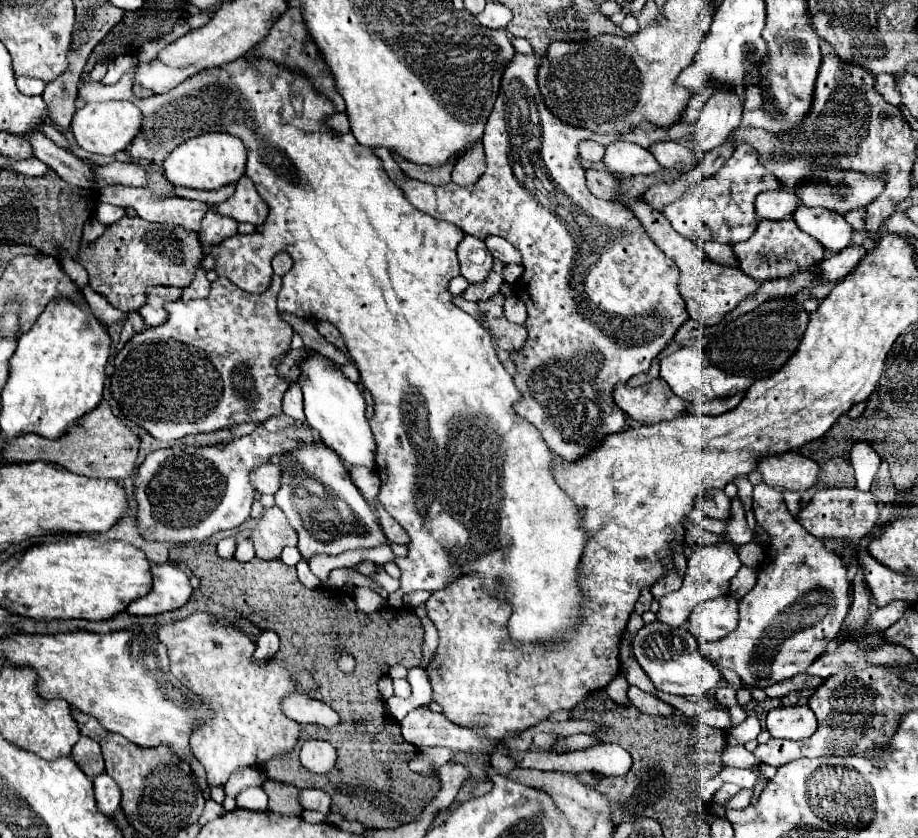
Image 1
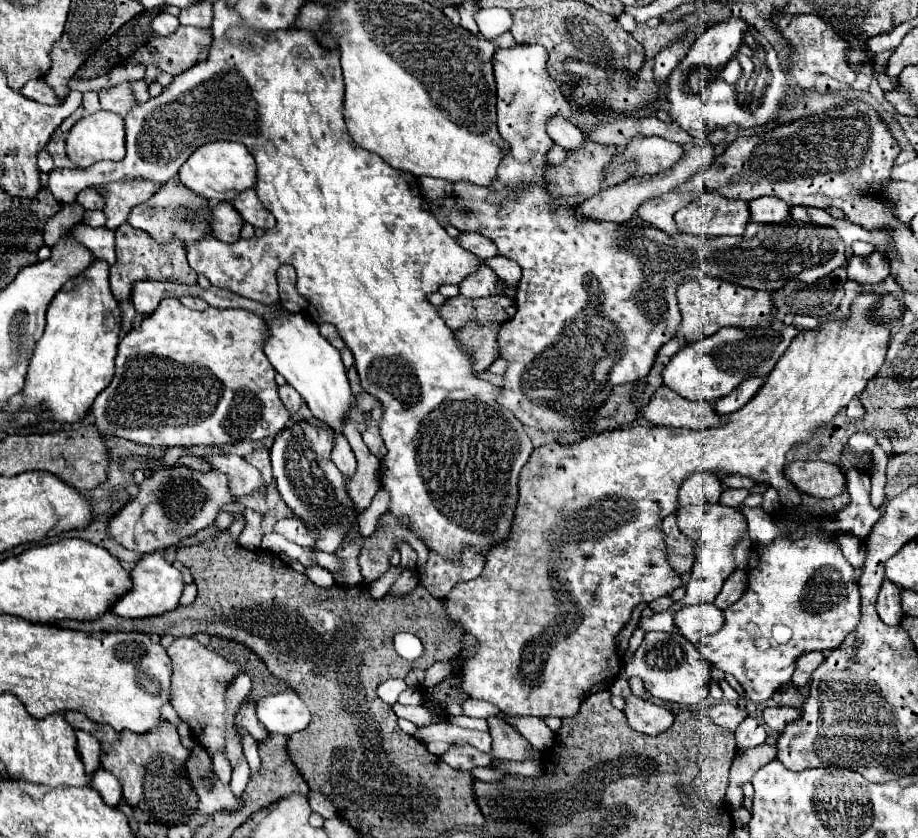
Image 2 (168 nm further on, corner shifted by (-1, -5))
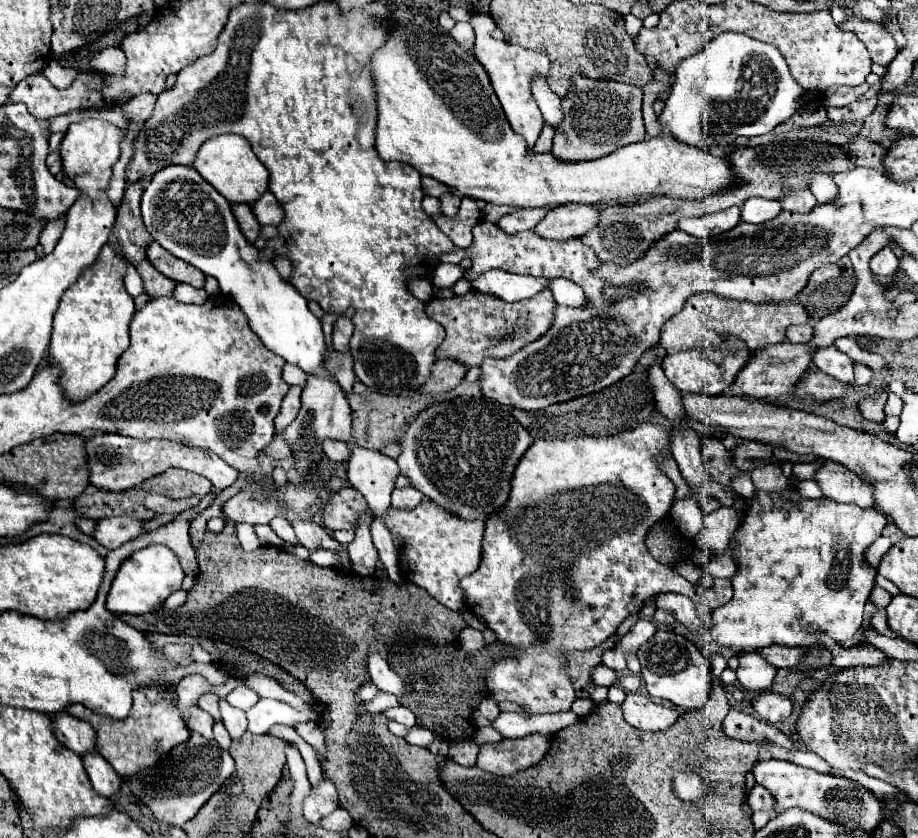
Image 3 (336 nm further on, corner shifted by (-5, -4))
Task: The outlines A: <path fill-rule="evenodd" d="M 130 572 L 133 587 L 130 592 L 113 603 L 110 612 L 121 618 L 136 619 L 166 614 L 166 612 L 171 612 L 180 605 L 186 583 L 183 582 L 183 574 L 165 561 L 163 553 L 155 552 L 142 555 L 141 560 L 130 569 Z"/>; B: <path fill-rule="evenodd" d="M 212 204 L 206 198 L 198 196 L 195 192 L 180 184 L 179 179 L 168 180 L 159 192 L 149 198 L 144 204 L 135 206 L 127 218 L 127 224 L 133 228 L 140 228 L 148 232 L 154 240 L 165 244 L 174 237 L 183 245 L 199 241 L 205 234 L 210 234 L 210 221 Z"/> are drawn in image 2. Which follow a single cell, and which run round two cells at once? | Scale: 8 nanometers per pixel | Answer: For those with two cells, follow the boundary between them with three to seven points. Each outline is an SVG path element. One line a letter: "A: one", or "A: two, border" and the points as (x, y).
A: one
B: one

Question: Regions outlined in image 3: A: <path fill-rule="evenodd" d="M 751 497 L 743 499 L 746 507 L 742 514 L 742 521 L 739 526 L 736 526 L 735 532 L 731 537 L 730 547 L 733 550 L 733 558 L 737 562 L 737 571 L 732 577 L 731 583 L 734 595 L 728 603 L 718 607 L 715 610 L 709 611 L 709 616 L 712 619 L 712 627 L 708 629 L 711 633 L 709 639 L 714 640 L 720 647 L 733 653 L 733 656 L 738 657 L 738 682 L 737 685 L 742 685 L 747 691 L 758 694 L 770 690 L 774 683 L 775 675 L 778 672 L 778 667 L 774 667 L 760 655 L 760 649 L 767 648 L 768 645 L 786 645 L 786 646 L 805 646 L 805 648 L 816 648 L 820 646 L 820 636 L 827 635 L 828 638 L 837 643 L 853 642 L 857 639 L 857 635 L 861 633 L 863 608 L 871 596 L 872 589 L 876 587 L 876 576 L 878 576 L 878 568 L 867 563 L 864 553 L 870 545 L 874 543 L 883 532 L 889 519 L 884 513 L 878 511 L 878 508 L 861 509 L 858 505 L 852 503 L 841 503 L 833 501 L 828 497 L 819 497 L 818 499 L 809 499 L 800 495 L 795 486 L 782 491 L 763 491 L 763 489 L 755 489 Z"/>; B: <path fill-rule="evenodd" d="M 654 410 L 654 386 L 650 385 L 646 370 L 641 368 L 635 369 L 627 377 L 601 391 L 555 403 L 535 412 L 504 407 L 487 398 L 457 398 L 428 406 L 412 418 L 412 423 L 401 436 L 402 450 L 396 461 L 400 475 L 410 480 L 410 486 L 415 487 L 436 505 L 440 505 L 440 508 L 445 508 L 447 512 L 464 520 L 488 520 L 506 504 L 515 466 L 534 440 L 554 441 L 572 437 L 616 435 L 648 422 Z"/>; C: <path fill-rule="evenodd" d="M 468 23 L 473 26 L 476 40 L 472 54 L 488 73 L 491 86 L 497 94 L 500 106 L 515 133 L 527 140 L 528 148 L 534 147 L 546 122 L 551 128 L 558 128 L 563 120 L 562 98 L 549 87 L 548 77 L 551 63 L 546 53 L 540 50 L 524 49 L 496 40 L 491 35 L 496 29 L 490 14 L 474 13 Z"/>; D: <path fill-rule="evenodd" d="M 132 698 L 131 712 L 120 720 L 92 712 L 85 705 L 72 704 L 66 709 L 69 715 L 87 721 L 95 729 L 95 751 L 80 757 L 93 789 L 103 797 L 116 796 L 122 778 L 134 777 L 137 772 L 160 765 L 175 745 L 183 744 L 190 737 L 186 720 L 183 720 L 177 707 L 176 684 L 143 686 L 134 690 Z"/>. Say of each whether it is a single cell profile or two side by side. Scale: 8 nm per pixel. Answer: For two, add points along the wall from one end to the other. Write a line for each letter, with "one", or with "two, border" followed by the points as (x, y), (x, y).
A: one
B: two, border (508, 408), (510, 414), (533, 440)
C: two, border (544, 77), (537, 74), (530, 82), (531, 94), (544, 121)
D: two, border (95, 750), (109, 763), (122, 777)

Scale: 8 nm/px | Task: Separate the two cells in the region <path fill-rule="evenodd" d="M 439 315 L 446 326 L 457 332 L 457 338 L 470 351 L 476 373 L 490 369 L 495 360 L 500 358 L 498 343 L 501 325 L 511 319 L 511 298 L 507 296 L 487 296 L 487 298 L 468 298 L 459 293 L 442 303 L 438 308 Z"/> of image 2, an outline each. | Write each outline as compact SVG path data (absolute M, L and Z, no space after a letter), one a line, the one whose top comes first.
M459 293L442 303L438 312L446 326L458 332L470 321L480 324L507 322L511 319L511 298L498 295L468 298Z
M470 321L458 330L457 338L470 351L476 373L489 370L495 360L500 358L498 335L501 325L502 323L480 324Z

